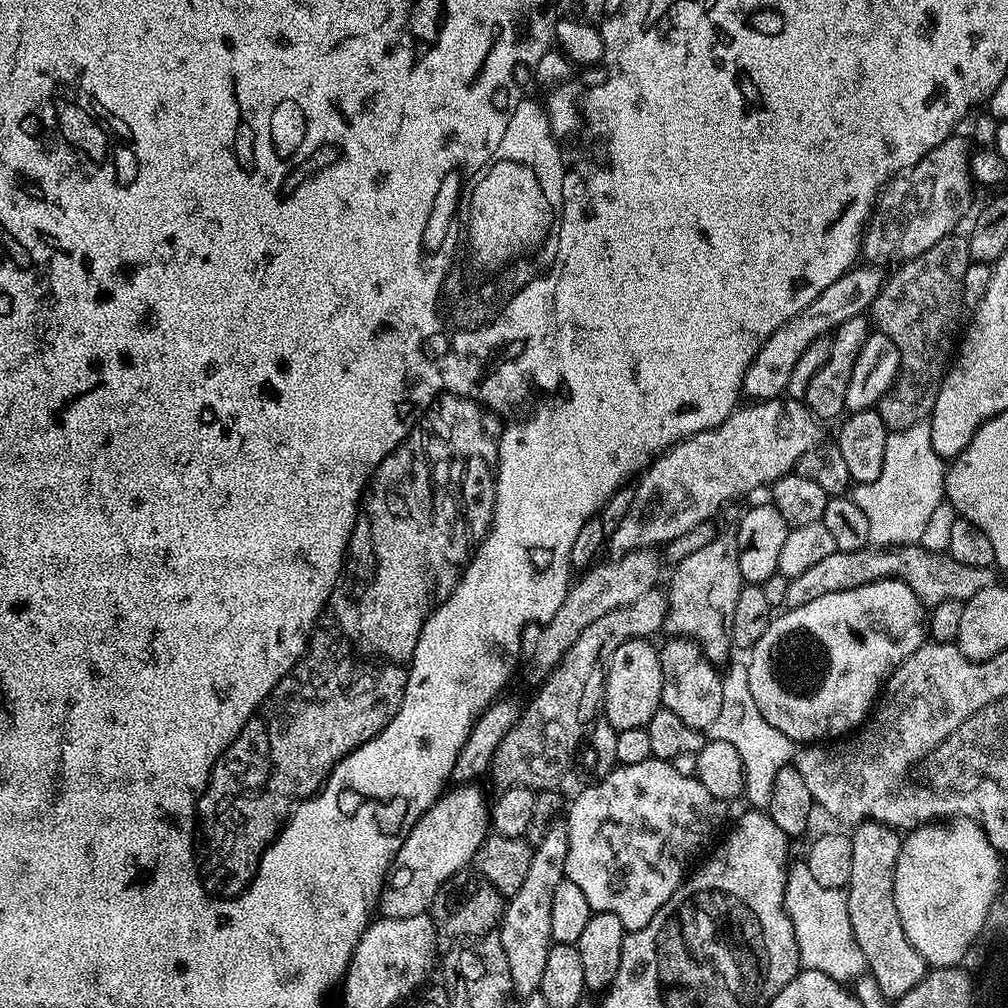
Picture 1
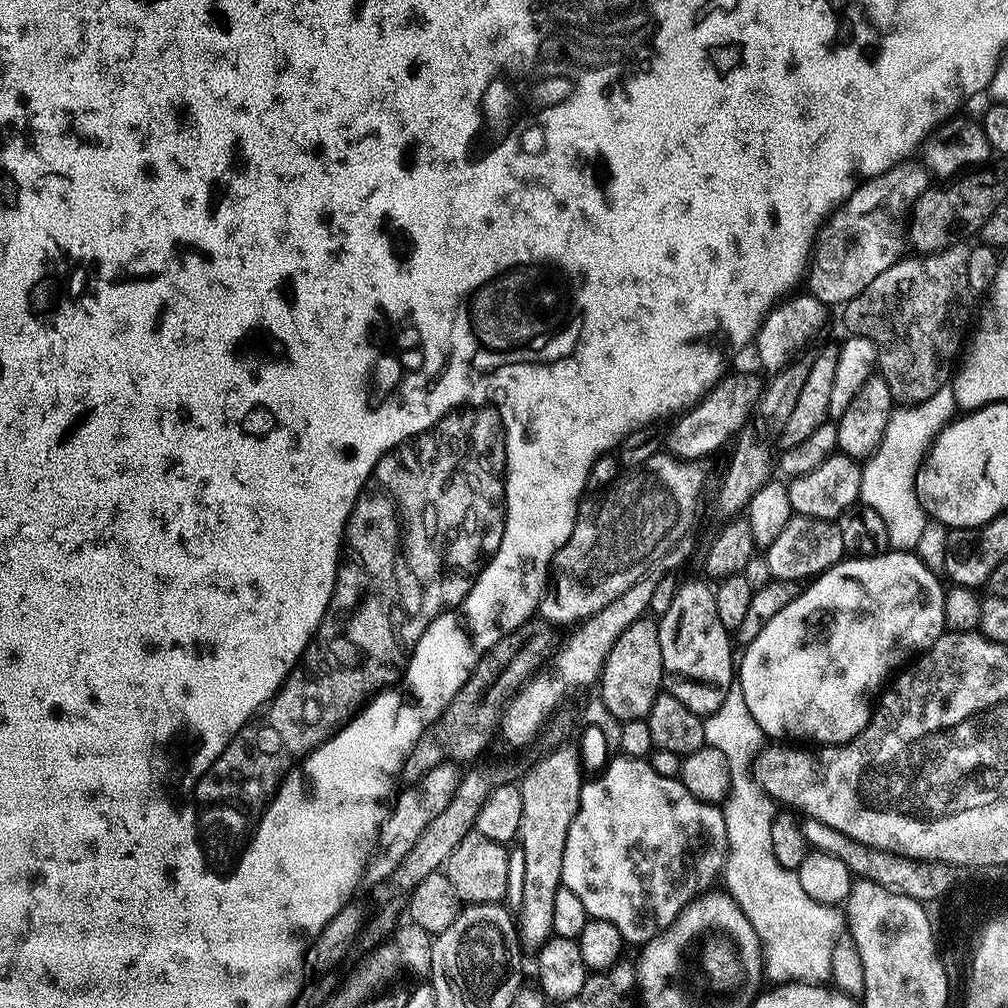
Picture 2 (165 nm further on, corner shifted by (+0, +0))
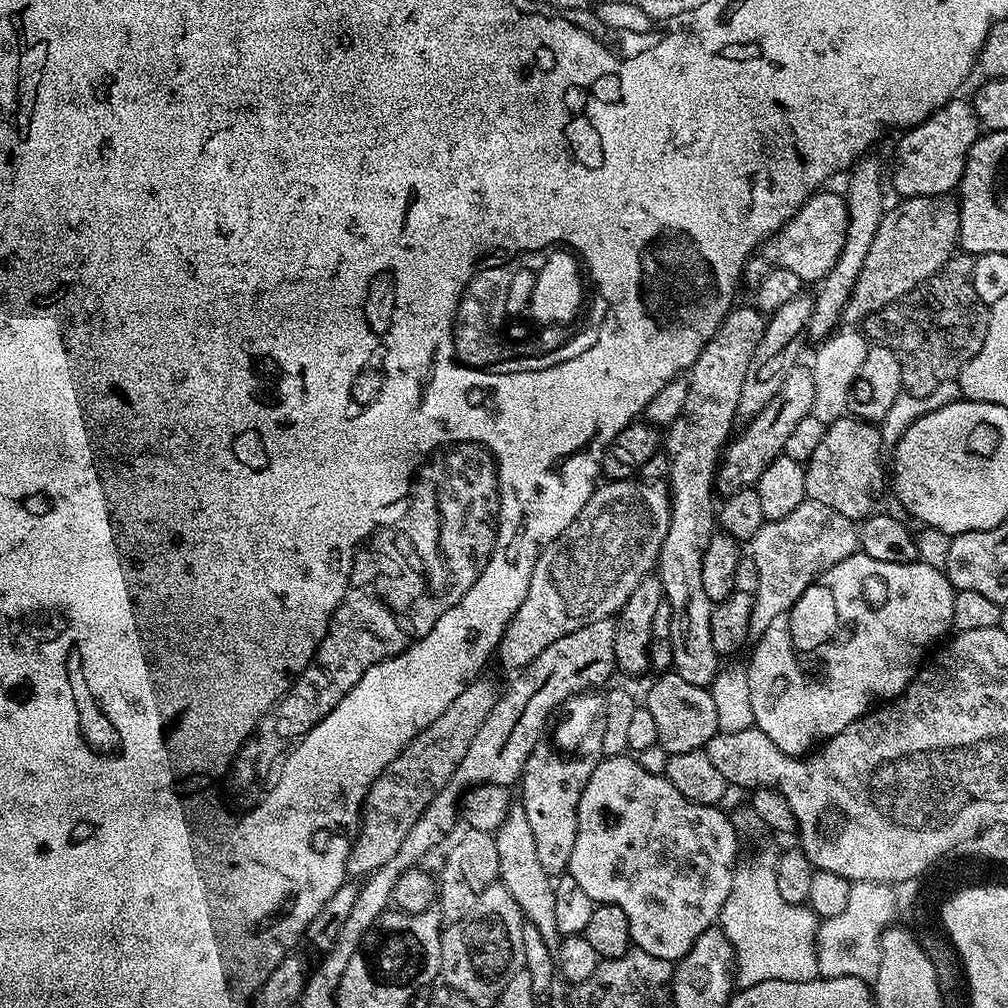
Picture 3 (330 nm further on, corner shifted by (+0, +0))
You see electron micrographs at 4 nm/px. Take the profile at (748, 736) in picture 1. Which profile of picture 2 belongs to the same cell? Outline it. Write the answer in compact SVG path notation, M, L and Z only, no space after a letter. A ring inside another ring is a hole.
M739 682L733 683L730 694L726 694L726 702L722 702L722 706L718 706L714 714L703 717L703 722L705 745L722 750L722 754L726 754L726 766L730 766L732 779L728 796L722 805L728 839L728 857L724 863L722 884L724 880L723 887L735 900L742 914L746 914L750 926L754 926L760 943L764 946L764 971L767 979L772 982L798 984L818 984L827 981L832 974L831 959L834 958L834 950L841 939L846 920L839 907L814 902L814 898L810 898L810 894L802 890L802 882L798 882L796 871L782 866L782 862L774 858L770 826L778 808L768 791L752 776L752 764L765 747L766 737L758 722L754 722L750 710L746 710L746 698L742 698L742 686Z

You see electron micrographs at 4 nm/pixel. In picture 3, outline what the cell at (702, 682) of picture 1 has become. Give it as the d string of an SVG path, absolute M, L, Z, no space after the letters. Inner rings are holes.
M733 307L702 354L692 363L686 376L686 406L676 421L666 428L666 484L673 505L670 530L660 551L658 575L664 587L665 601L672 611L672 668L686 678L686 682L694 682L694 686L703 688L711 685L722 667L722 656L714 650L712 637L714 605L710 598L706 598L706 589L702 586L702 558L708 549L708 539L714 534L714 508L711 508L714 475L733 435L732 423L738 420L736 411L738 398L742 395L742 382L746 378L750 358L754 358L754 346L762 342L765 323L765 313L759 308Z

